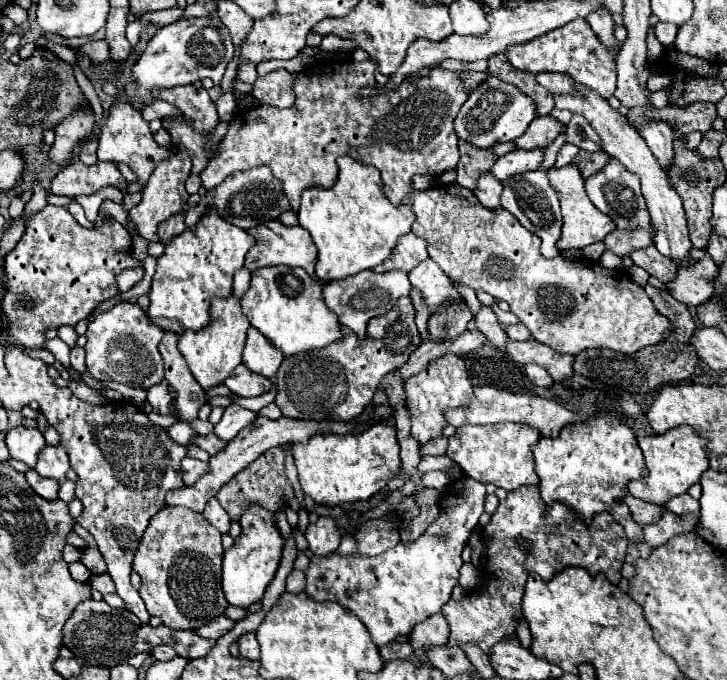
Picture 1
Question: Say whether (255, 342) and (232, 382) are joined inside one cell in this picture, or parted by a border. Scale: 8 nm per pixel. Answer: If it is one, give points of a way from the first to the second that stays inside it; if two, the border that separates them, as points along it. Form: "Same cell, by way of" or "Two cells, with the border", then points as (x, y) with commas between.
Two cells, with the border (242, 364), (245, 365), (245, 367), (248, 367), (253, 373), (258, 373), (260, 376), (266, 377), (267, 379), (271, 380)

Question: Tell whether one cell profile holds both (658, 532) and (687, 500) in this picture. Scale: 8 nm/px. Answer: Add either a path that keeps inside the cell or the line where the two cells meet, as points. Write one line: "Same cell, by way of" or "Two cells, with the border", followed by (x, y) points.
Two cells, with the border (664, 511), (671, 511), (671, 513), (676, 513), (677, 515), (686, 515), (689, 513), (694, 513), (696, 516), (698, 516)

